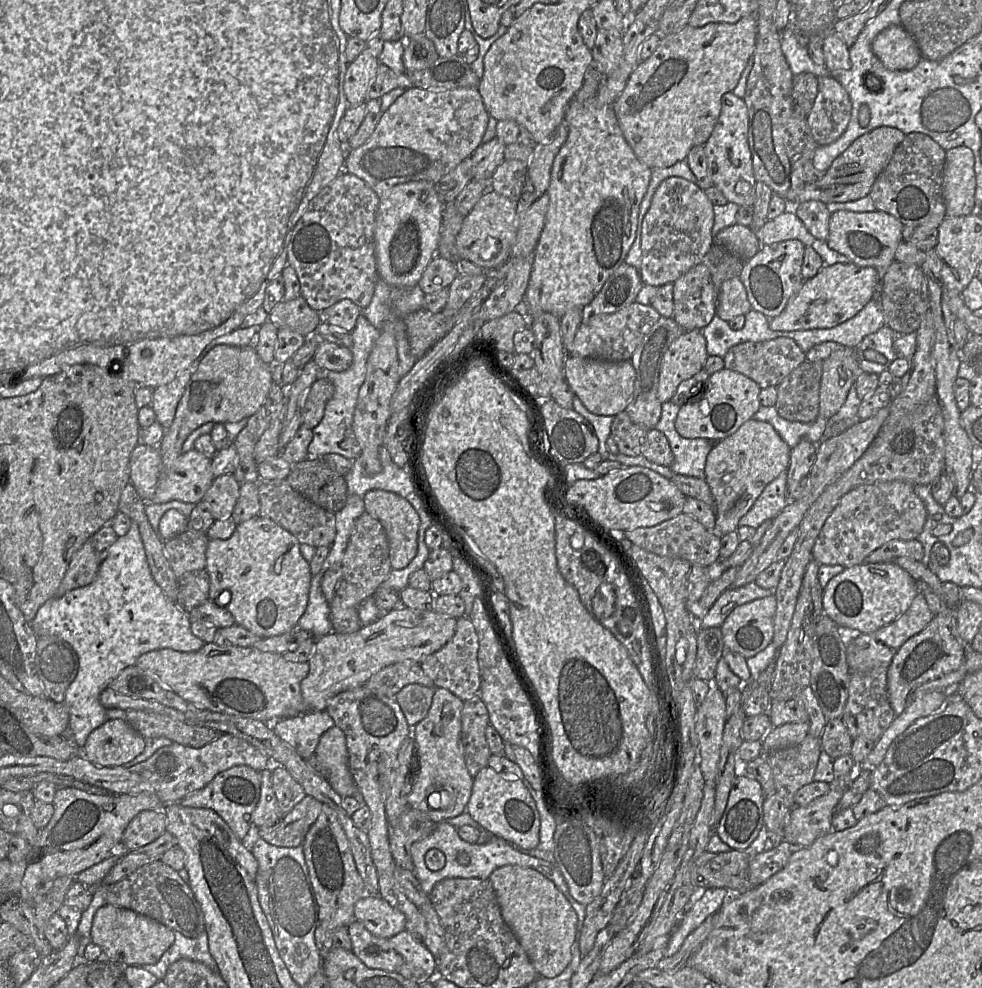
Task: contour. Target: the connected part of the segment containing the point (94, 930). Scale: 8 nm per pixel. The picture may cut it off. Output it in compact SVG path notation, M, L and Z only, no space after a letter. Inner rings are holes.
M108 903L96 911L91 928L91 941L102 949L103 956L124 966L157 963L174 940L174 931L166 925L133 910Z

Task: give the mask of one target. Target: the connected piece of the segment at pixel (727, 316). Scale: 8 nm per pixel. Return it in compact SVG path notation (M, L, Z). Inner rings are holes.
M739 277L724 281L718 292L716 314L729 322L738 315L745 315L752 310L743 282Z

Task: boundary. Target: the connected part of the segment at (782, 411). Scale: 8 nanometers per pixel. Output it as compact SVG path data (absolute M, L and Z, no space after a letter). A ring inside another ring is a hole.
M805 360L777 386L775 407L782 418L803 423L816 420L822 369L822 360Z

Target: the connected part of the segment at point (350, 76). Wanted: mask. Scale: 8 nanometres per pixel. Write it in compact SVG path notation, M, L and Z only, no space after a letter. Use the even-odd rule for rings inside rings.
M366 49L348 63L344 78L348 107L367 101L367 92L375 80L378 65L378 57L372 56Z

